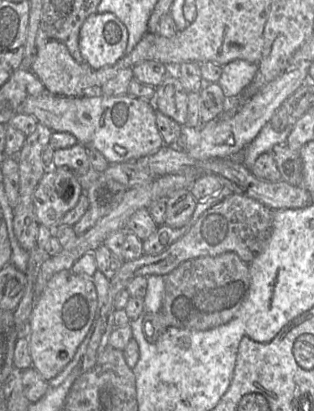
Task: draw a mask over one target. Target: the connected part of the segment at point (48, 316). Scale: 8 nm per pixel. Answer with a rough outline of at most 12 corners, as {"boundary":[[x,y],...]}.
{"boundary":[[63,270],[35,301],[32,367],[55,378],[94,321],[92,278]]}

